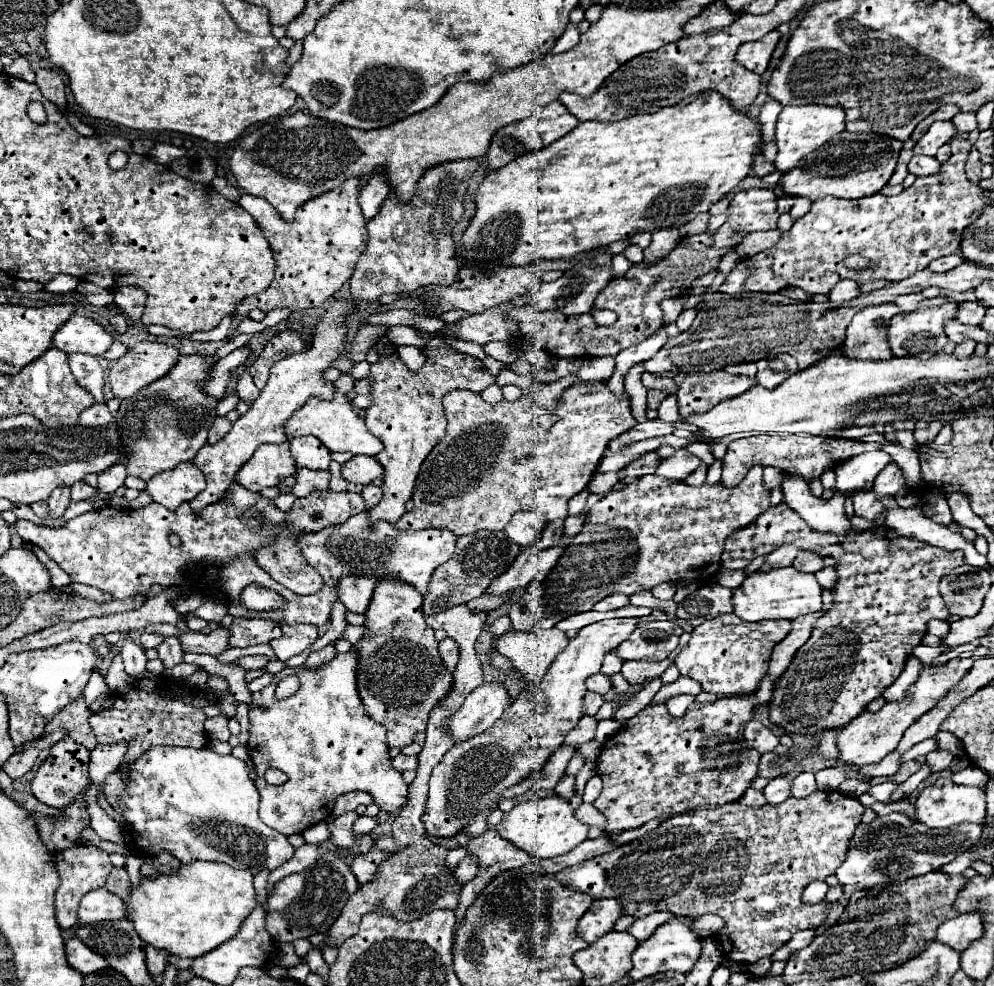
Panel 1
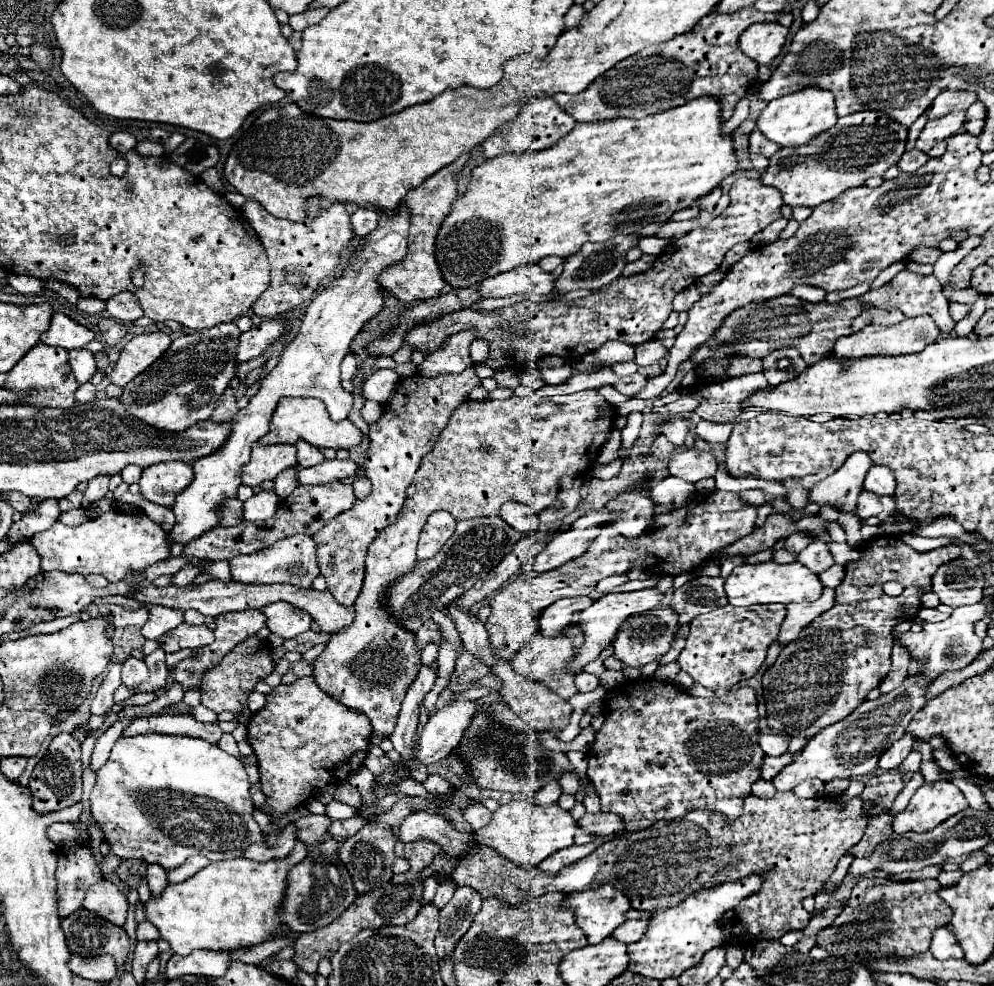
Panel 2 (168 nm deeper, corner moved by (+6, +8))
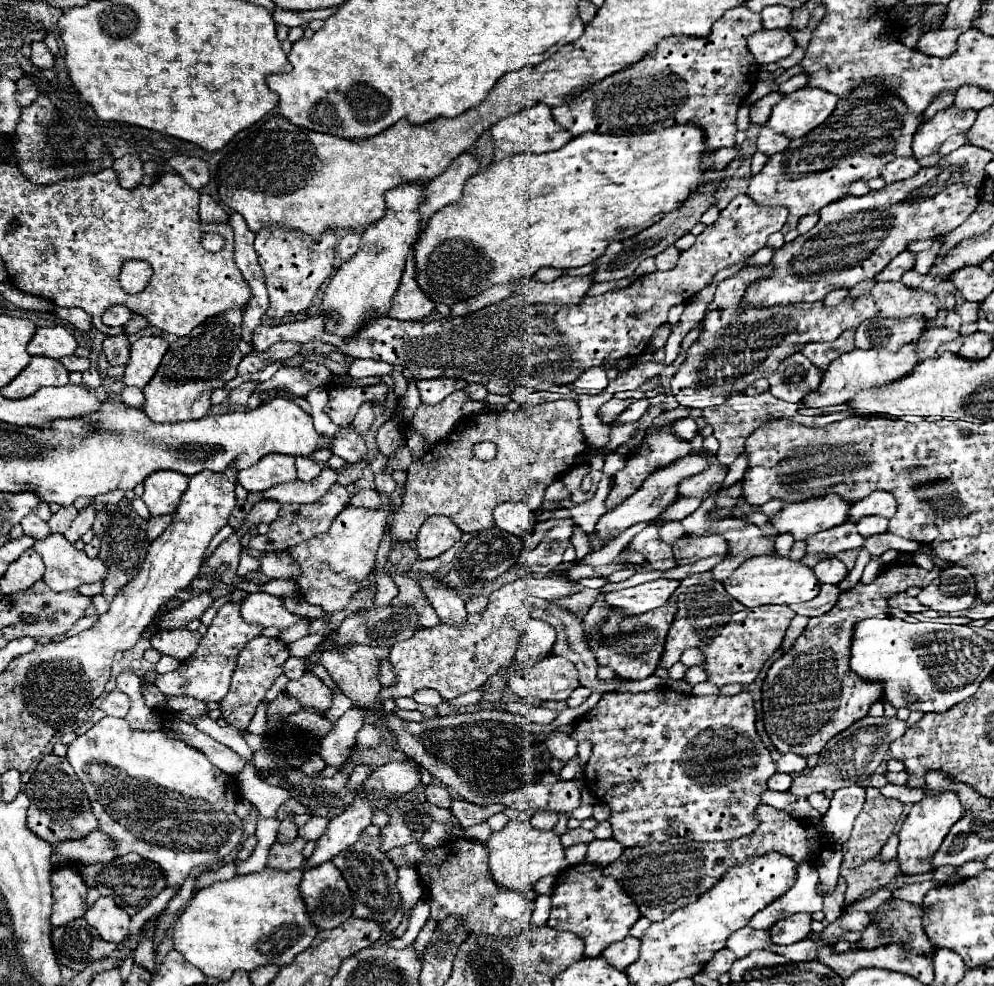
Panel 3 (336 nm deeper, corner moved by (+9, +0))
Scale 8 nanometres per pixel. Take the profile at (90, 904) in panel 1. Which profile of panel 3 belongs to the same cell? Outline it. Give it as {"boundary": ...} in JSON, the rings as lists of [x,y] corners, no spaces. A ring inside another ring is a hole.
{"boundary":[[[99,897],[97,903],[87,909],[85,919],[105,941],[121,943],[129,935],[129,917],[115,905],[115,901],[111,901],[111,897]]]}

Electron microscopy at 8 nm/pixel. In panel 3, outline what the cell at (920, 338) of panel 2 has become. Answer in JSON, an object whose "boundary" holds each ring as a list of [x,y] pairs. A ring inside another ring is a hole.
{"boundary":[[[915,343],[905,345],[905,349],[897,353],[887,353],[887,351],[877,351],[877,349],[867,349],[867,351],[851,351],[841,357],[837,357],[829,369],[823,375],[823,381],[815,393],[809,393],[803,397],[801,405],[803,407],[829,407],[829,405],[843,405],[855,397],[857,391],[871,389],[871,387],[881,387],[895,383],[907,375],[911,375],[913,367],[919,363],[917,353],[915,353]]]}

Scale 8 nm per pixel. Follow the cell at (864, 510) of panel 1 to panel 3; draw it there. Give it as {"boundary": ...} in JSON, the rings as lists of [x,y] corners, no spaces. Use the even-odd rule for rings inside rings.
{"boundary":[[[865,517],[863,521],[859,521],[857,529],[859,529],[859,533],[867,539],[867,537],[871,537],[871,535],[887,533],[887,529],[889,529],[889,521],[883,519],[883,517]]]}

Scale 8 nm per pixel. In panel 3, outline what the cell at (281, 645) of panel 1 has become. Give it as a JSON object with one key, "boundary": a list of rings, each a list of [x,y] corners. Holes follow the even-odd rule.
{"boundary":[[[249,593],[241,601],[241,617],[247,623],[259,623],[263,627],[279,629],[287,629],[301,619],[299,615],[289,613],[279,597],[273,597],[269,593]]]}

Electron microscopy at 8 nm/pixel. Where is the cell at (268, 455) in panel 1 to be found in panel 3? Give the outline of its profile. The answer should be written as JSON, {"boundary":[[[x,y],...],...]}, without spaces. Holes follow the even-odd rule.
{"boundary":[[[267,455],[259,463],[255,463],[249,469],[243,469],[237,473],[239,483],[247,491],[265,491],[273,485],[295,481],[295,457],[291,455]]]}

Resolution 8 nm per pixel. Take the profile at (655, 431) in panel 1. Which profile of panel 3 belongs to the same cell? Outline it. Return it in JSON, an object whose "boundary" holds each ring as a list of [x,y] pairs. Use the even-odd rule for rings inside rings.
{"boundary":[[[771,265],[763,267],[743,267],[733,277],[723,279],[717,285],[717,293],[713,303],[707,307],[707,315],[703,319],[703,331],[699,339],[687,351],[687,357],[675,377],[671,379],[671,393],[677,397],[681,405],[691,409],[705,409],[713,405],[721,405],[727,397],[735,393],[745,393],[745,389],[761,377],[763,371],[775,371],[777,363],[785,357],[791,357],[807,343],[821,343],[821,341],[835,341],[843,331],[851,327],[859,327],[865,319],[875,315],[881,317],[907,317],[907,315],[923,315],[927,321],[933,321],[937,315],[937,299],[929,291],[913,291],[907,289],[901,281],[895,283],[875,283],[875,287],[859,297],[845,297],[839,305],[827,307],[823,301],[815,303],[799,303],[799,305],[773,305],[773,307],[741,307],[747,287],[757,283],[763,277],[771,275]]]}

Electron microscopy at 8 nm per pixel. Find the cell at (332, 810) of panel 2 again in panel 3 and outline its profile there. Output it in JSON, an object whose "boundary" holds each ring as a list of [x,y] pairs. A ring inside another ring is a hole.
{"boundary":[[[311,817],[303,827],[299,827],[299,837],[305,841],[317,841],[319,833],[323,833],[323,825],[327,825],[329,819],[325,817]]]}

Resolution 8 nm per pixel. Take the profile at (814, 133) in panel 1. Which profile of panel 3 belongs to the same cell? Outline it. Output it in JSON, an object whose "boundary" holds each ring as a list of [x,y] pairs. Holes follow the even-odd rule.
{"boundary":[[[803,87],[795,93],[783,95],[783,99],[773,107],[767,127],[787,135],[789,139],[803,137],[831,115],[837,99],[837,95],[823,89]]]}

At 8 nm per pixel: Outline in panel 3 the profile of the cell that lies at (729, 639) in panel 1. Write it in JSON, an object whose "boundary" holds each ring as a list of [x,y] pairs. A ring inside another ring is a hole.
{"boundary":[[[763,605],[753,609],[743,609],[731,617],[729,625],[723,625],[719,629],[719,635],[701,649],[705,655],[705,671],[709,675],[707,681],[715,683],[717,687],[729,685],[729,683],[741,683],[749,685],[759,675],[763,663],[781,647],[781,641],[785,637],[785,631],[795,617],[795,611],[785,605]]]}

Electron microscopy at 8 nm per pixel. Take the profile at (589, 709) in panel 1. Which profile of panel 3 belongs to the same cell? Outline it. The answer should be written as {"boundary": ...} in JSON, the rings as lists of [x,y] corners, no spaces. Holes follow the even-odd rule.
{"boundary":[[[549,655],[547,659],[539,661],[539,665],[531,667],[531,669],[521,669],[515,675],[509,677],[507,685],[523,699],[551,699],[551,701],[567,701],[571,691],[579,687],[579,679],[577,679],[577,667],[567,661],[565,657],[557,657],[557,655]]]}

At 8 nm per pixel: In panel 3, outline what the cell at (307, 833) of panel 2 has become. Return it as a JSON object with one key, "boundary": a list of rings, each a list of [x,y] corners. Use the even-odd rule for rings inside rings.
{"boundary":[[[295,839],[291,845],[273,843],[273,847],[269,851],[267,867],[279,869],[279,871],[293,871],[293,869],[303,867],[303,861],[305,861],[301,855],[303,845],[305,845],[305,841],[299,841],[299,839]]]}

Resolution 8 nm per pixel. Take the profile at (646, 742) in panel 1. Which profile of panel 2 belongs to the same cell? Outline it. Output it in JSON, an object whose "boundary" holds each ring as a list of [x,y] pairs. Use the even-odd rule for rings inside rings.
{"boundary":[[[640,679],[640,681],[626,681],[618,687],[612,689],[610,695],[610,717],[606,719],[604,727],[596,733],[596,741],[592,751],[588,751],[590,757],[590,767],[588,767],[588,775],[600,795],[600,805],[602,811],[606,813],[614,813],[618,815],[626,829],[630,831],[638,831],[644,829],[660,819],[676,819],[682,817],[684,813],[692,811],[692,809],[708,809],[708,811],[720,811],[726,815],[728,821],[732,821],[732,817],[738,817],[738,813],[742,813],[742,801],[744,797],[750,795],[750,785],[754,783],[754,779],[760,777],[760,765],[764,759],[764,753],[758,745],[758,709],[756,709],[756,695],[752,687],[736,687],[732,691],[728,691],[728,695],[722,697],[710,697],[710,699],[702,699],[702,697],[692,697],[688,693],[684,693],[682,689],[676,689],[672,683],[662,683],[656,679]]]}

